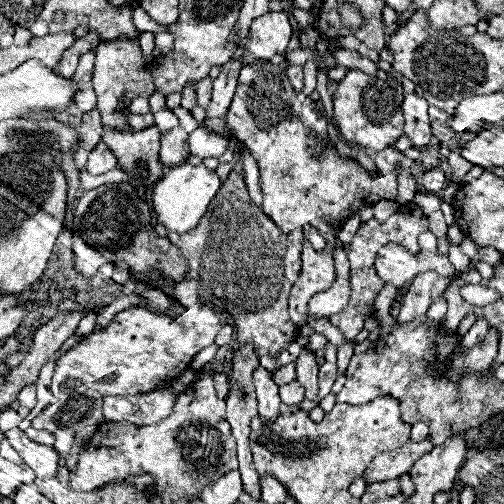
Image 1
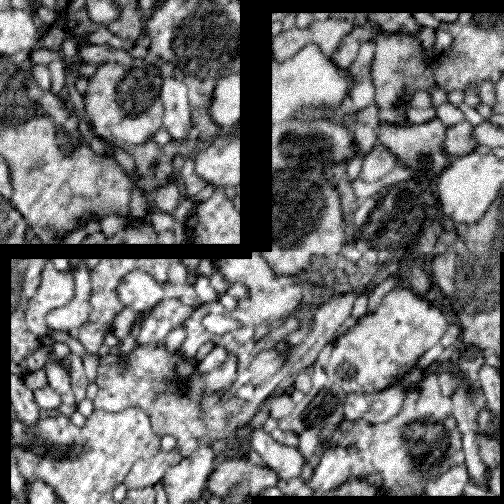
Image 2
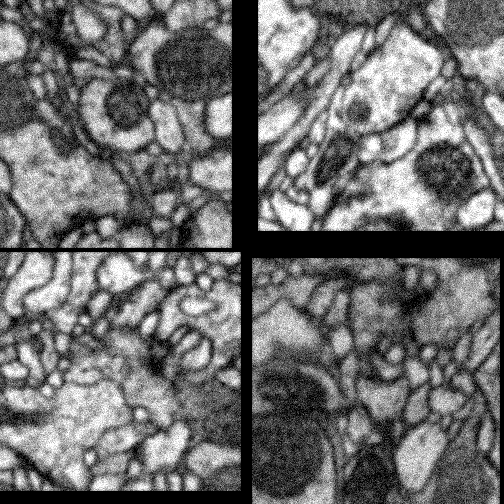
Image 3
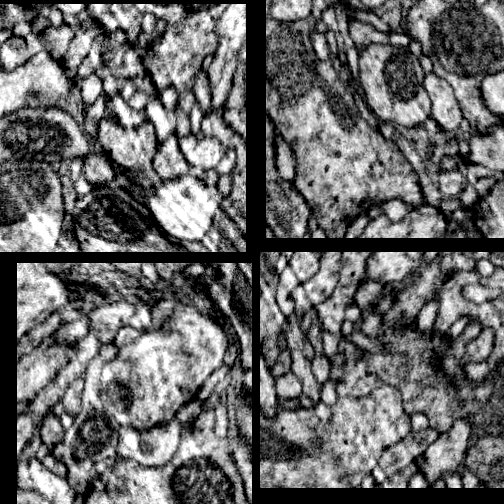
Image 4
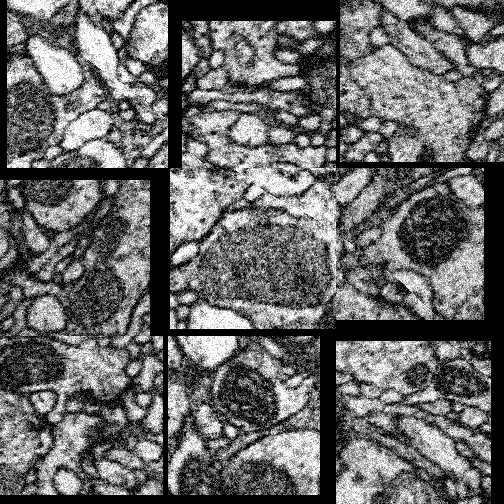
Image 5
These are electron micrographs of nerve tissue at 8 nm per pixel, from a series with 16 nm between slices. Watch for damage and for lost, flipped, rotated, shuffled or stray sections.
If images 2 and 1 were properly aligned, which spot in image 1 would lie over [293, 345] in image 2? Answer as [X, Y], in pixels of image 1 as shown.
[14, 366]

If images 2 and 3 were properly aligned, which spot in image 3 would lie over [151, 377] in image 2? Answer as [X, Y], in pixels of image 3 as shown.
[125, 356]

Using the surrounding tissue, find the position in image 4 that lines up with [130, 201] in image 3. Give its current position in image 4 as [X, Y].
[417, 183]

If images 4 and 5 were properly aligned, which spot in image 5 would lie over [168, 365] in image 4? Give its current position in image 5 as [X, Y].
[374, 354]

